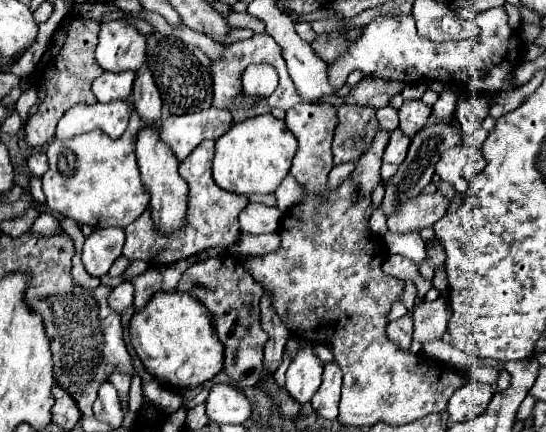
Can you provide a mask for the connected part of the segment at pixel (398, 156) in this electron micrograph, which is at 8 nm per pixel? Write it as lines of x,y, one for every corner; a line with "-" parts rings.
393,130
391,138
389,138
389,144
385,148
385,154
383,154
383,162
401,164
407,156
407,148
409,148
409,138
403,132

